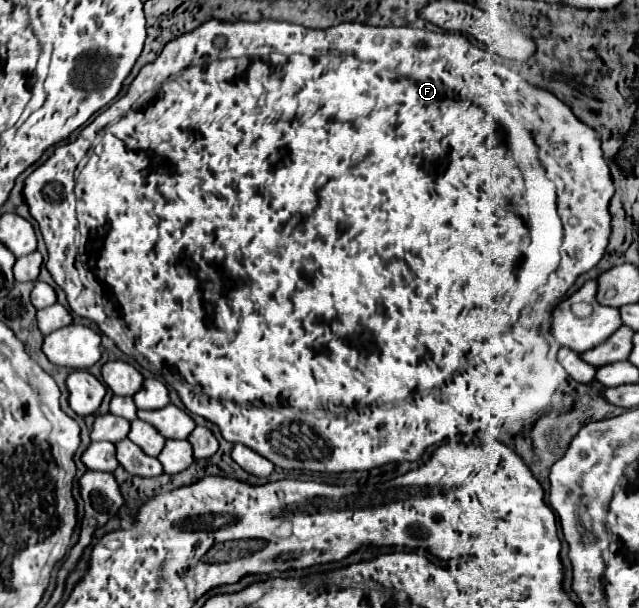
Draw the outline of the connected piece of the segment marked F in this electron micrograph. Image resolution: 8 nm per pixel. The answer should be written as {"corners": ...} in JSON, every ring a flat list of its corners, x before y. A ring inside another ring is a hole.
{"corners":[[209,19,197,29,169,41,153,63,141,67,125,95,99,113,75,141,55,145,53,155,27,177,23,193,49,251,47,269,67,293,71,311,95,321,125,355,169,383,193,415,215,423,227,441,247,445,284,470,367,471,391,461,419,461,425,449,433,445,459,443,487,449,503,438,505,425,531,419,551,403,561,383,561,371,547,359,549,343,545,337,551,322,547,319,577,277,601,261,611,235,609,201,615,195,615,185,601,153,601,141,597,139,597,131,579,121,553,93,527,83,517,71,459,33,373,27,353,21,329,29,309,29,273,19,259,19,255,23],[515,121,531,131,533,141,541,149,539,159,555,185,555,207,561,219,559,267,547,275,545,283,551,299,545,299,541,285,525,303,515,301,515,289,527,233,523,213,517,213,517,199,511,199,507,175,521,173,509,143,509,129],[89,271,95,279,93,287,89,287],[283,407,311,415,329,415,315,415,319,425,305,423,313,433,291,433,285,417,281,417]]}

